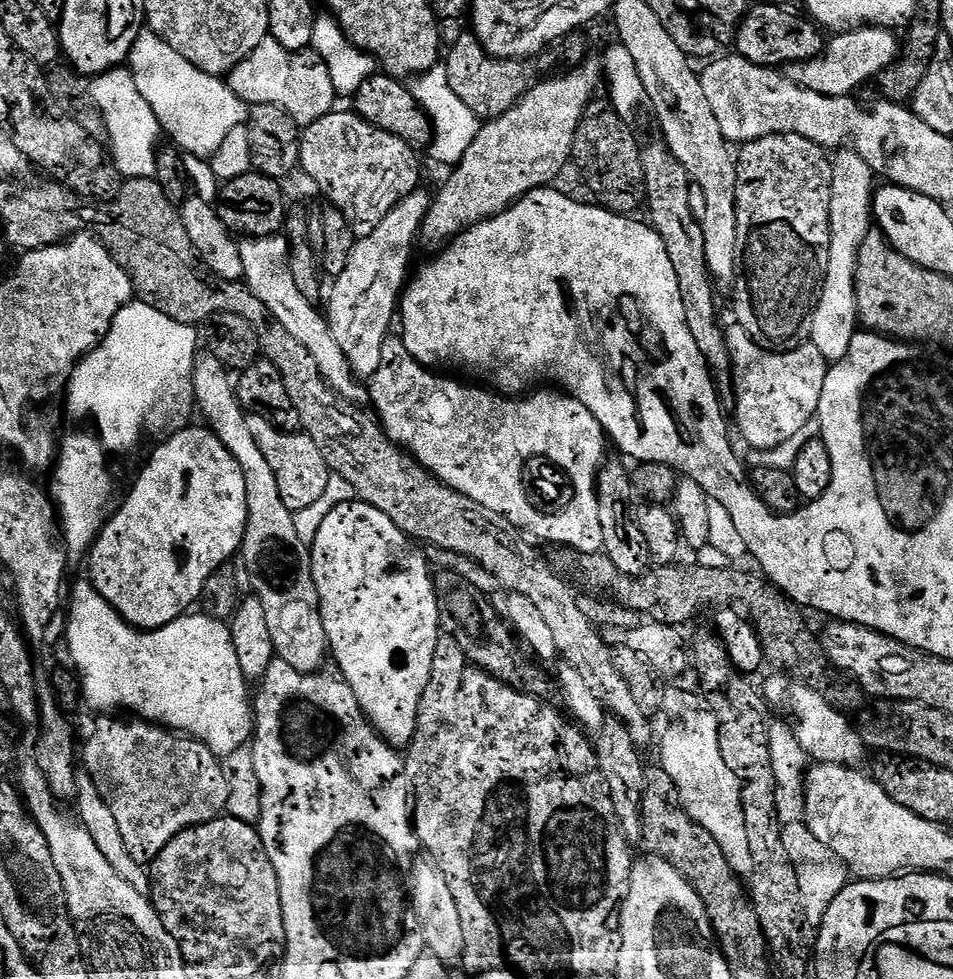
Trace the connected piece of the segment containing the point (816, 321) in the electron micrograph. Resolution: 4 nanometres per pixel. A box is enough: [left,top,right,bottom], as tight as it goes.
[810,178,874,362]

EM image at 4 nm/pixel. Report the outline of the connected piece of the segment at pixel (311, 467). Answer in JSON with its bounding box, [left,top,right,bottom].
[248,416,330,513]

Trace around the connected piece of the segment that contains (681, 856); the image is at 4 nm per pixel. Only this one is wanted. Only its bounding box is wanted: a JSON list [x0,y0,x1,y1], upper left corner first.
[640,775,764,937]

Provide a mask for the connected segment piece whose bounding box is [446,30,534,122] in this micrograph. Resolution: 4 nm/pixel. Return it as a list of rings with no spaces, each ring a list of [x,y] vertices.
[[[465,30],[456,40],[452,49],[447,49],[446,67],[448,81],[454,93],[470,106],[474,115],[487,122],[510,111],[524,93],[532,87],[534,77],[524,69],[525,65],[518,60],[498,60],[482,47],[480,40],[471,31]]]

